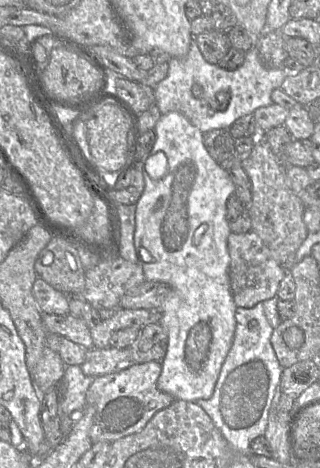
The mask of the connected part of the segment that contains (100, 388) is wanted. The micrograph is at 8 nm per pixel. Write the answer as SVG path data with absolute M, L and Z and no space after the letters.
M160 361L133 363L130 367L95 377L86 395L86 405L96 407L90 438L92 443L113 442L142 430L149 420L160 410L168 407L175 398L157 387L162 370Z

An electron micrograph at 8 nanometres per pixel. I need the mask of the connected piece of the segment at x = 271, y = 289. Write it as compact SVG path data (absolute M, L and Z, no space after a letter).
M252 230L244 234L231 232L227 241L230 256L229 277L237 307L252 308L277 295L279 284L287 272L272 256L262 239Z

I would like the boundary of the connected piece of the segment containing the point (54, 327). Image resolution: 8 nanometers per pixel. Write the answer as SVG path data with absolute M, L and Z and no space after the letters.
M43 314L42 322L48 334L58 334L68 340L85 347L95 348L89 327L86 323L72 315Z

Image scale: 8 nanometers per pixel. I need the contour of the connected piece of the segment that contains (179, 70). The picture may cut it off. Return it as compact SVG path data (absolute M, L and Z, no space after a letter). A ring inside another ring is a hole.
M193 38L189 51L182 58L171 57L168 62L168 74L154 88L155 103L157 104L161 115L171 111L177 111L183 114L194 126L202 133L219 128L229 128L238 118L245 116L260 107L273 104L271 93L280 88L286 75L284 69L267 69L263 66L259 58L259 51L252 47L246 52L244 62L235 70L226 70L216 64L211 64L205 60L199 47ZM219 94L227 94L226 106L220 109Z

